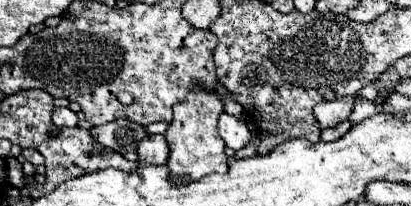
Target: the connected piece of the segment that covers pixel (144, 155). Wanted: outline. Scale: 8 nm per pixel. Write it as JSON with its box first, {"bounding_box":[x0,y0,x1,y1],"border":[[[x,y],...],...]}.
{"bounding_box":[137,134,169,166],"border":[[[147,134],[139,144],[137,144],[137,154],[141,164],[153,164],[161,166],[167,164],[169,158],[169,146],[163,134]]]}

